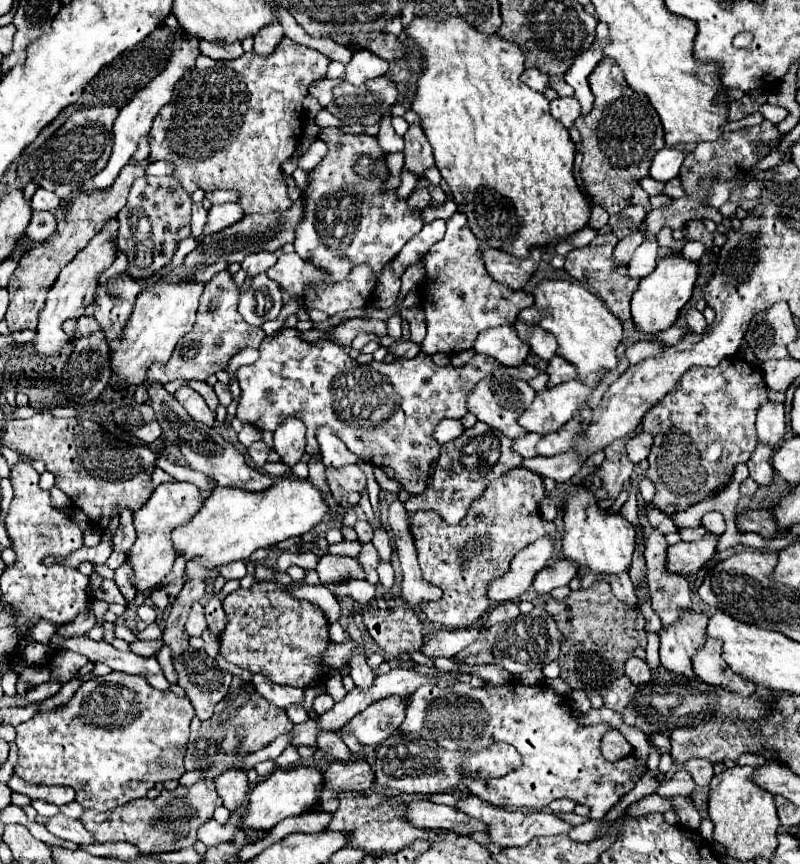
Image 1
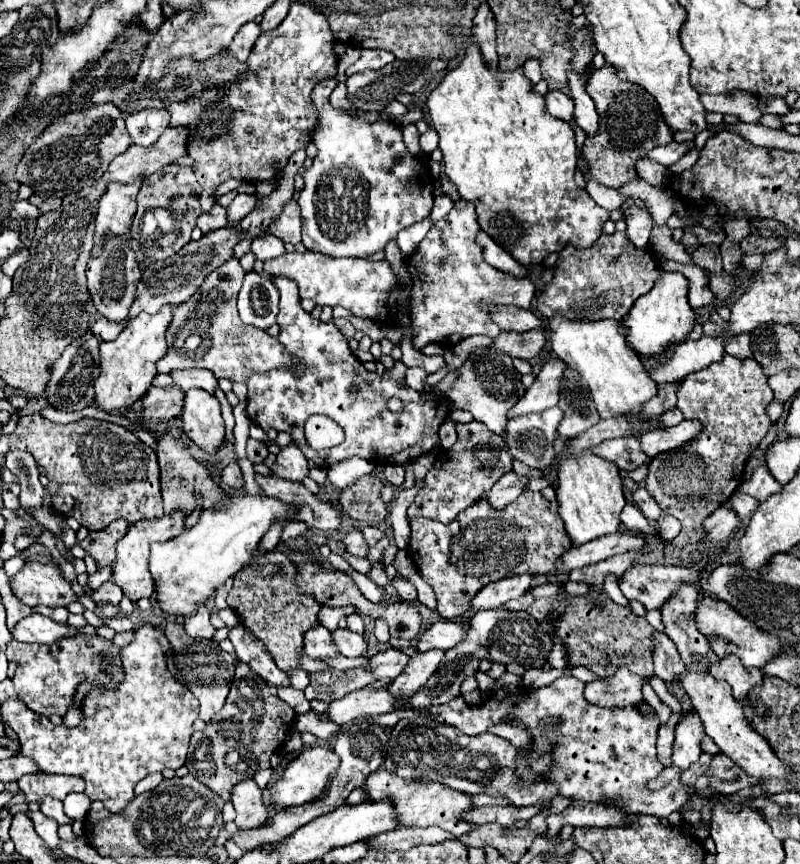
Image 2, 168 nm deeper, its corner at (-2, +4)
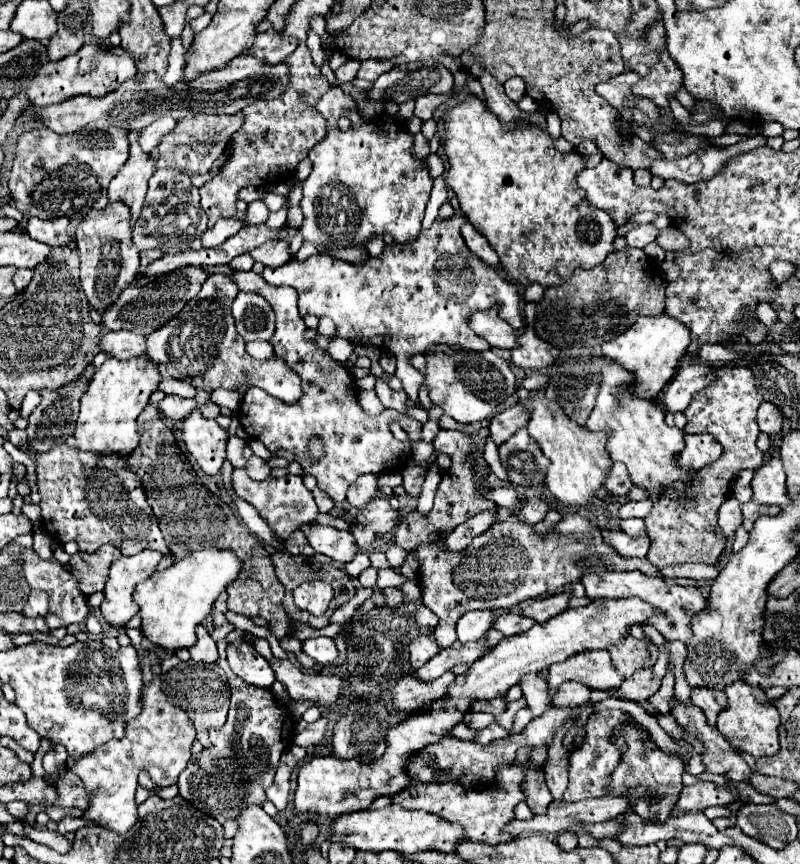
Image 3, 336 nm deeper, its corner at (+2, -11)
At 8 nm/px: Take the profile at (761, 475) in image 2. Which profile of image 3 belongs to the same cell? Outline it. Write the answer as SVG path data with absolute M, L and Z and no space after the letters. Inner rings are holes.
M746 502L742 504L742 514L744 514L744 522L742 526L750 532L754 522L760 518L760 516L778 516L780 514L780 506L772 506L772 508L764 508L764 506L758 506L756 502Z

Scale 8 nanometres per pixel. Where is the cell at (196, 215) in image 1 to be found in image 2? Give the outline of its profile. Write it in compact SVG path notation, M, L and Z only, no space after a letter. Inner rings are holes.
M214 203L210 211L202 211L200 217L198 217L198 227L202 229L202 233L216 231L216 229L220 229L220 227L224 227L224 225L228 225L226 209L220 207L218 203Z

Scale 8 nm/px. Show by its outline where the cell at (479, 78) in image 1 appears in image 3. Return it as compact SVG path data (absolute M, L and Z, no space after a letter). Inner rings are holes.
M468 94L466 102L450 108L446 112L446 118L444 118L444 142L442 142L442 148L444 148L444 154L448 158L448 174L446 174L446 184L456 192L458 196L458 202L460 202L460 208L462 212L466 214L466 218L474 224L474 228L484 234L490 242L490 246L496 250L498 258L500 258L500 266L502 270L506 272L506 276L510 278L510 282L516 282L516 284L522 284L522 286L530 286L534 282L542 284L544 288L550 288L550 286L560 286L564 284L576 268L584 268L584 270L590 270L598 264L604 262L604 258L614 252L614 238L616 238L616 224L612 222L610 214L592 206L586 196L584 196L584 190L578 186L576 182L576 176L580 170L586 168L586 160L578 154L578 152L570 152L570 154L562 154L562 152L556 152L554 148L554 140L546 134L546 132L532 132L532 128L512 128L508 132L504 132L500 128L500 122L496 120L496 116L490 114L490 110L486 108L486 104L482 100L478 100L474 94Z

